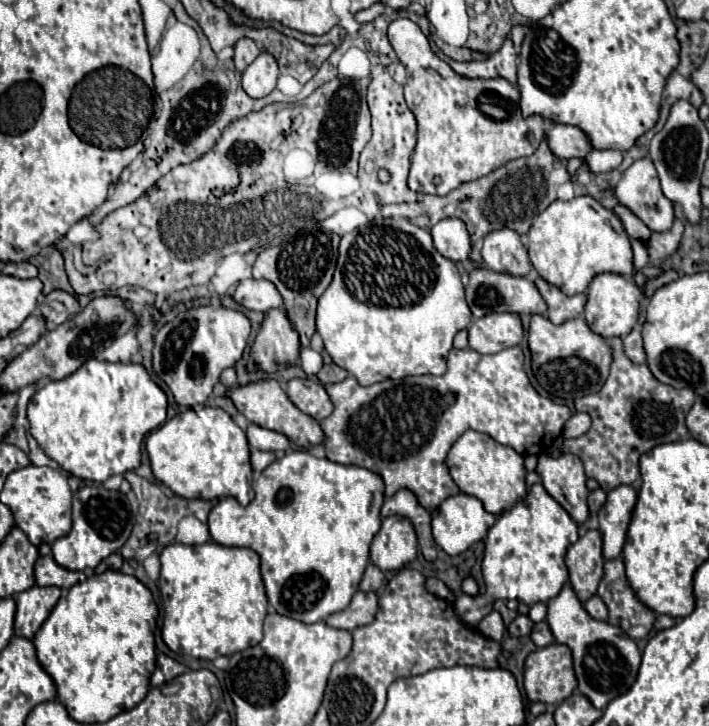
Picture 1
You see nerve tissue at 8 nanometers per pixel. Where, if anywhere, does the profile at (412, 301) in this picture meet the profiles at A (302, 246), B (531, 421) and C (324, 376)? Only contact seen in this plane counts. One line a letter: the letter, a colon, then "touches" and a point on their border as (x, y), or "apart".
A: touches (327, 287)
B: touches (388, 378)
C: touches (342, 367)

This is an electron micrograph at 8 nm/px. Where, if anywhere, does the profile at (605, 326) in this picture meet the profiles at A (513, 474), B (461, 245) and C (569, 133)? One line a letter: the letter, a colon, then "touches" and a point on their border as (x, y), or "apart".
A: apart
B: apart
C: apart

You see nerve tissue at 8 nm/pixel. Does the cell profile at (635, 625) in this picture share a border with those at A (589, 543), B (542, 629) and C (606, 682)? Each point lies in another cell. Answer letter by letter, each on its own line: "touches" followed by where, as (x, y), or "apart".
A: touches (601, 577)
B: apart
C: touches (622, 630)

